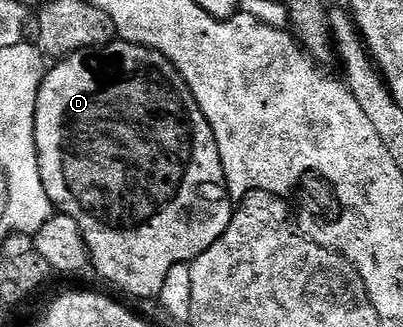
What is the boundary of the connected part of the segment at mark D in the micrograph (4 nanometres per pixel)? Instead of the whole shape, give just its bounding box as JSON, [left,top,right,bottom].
[35,41,233,300]

